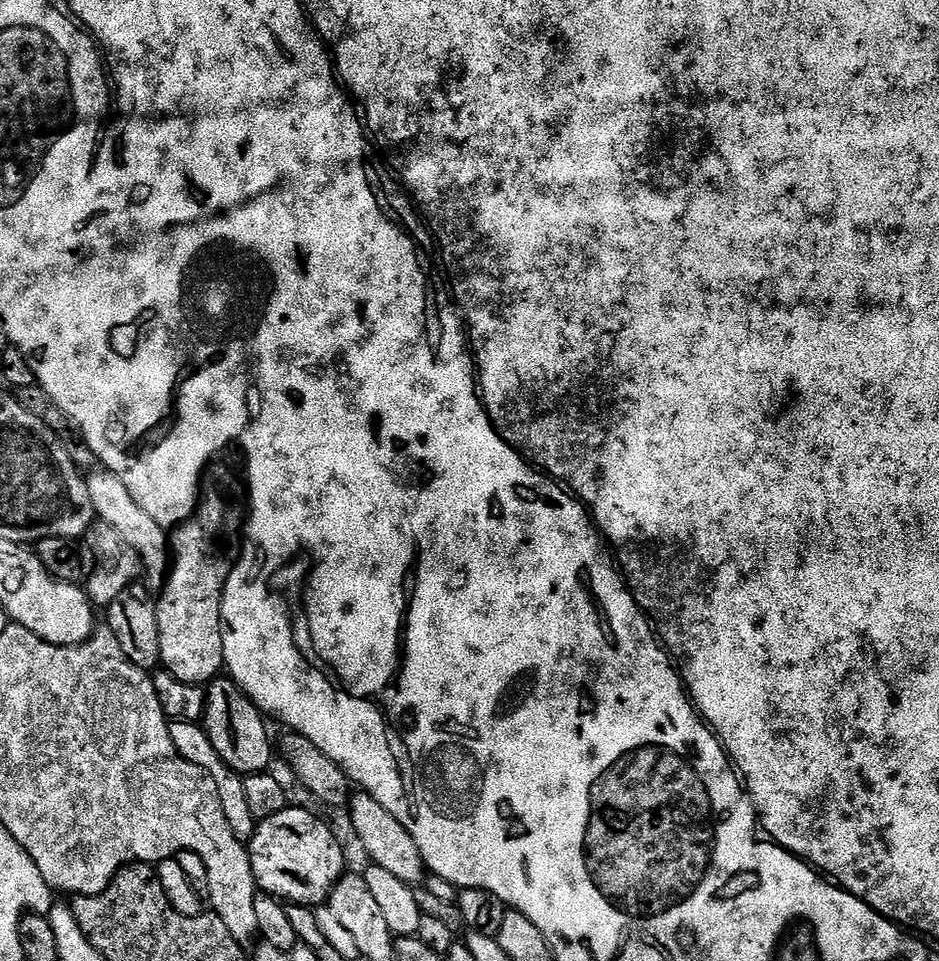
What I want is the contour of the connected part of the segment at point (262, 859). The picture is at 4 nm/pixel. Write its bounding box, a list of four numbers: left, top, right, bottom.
[246,806,346,910]

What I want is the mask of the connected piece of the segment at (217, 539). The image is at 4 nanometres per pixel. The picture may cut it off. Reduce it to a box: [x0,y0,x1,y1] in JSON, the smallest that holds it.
[155,468,242,685]

